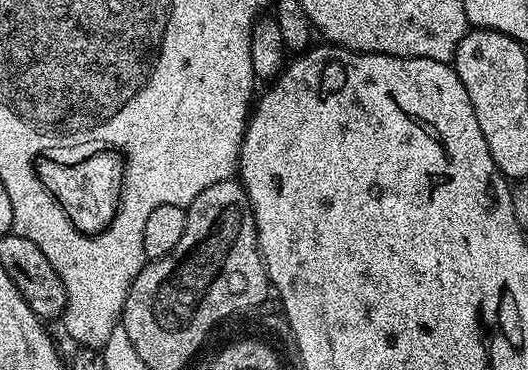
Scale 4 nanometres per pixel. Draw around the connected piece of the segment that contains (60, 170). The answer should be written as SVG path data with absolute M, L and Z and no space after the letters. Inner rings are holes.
M42 156L37 159L35 165L40 182L57 199L60 200L60 206L63 208L75 225L77 231L81 234L93 234L104 231L105 224L111 222L117 214L119 188L117 186L117 176L119 176L119 162L117 158L111 158L111 164L115 164L115 178L109 182L105 178L97 178L91 170L91 166L105 162L105 158L95 158L89 164L81 164L75 168L65 168L60 159L51 156Z

